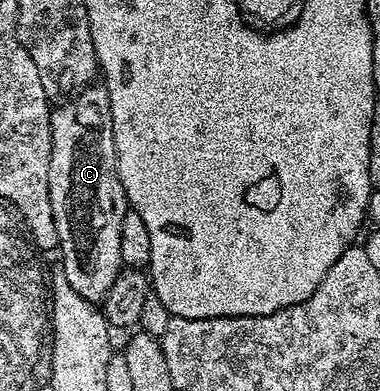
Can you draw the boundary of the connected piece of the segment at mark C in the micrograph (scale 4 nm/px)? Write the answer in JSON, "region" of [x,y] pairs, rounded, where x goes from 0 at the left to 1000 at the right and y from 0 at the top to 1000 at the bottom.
{"region":[[[247,212],[166,258],[174,261],[132,294],[137,407],[126,417],[126,499],[137,519],[137,560],[147,560],[153,637],[163,647],[158,696],[174,706],[200,754],[266,775],[326,685],[316,652],[316,570],[326,570],[326,550],[337,542],[332,491],[311,445],[289,256],[276,215]]]}

